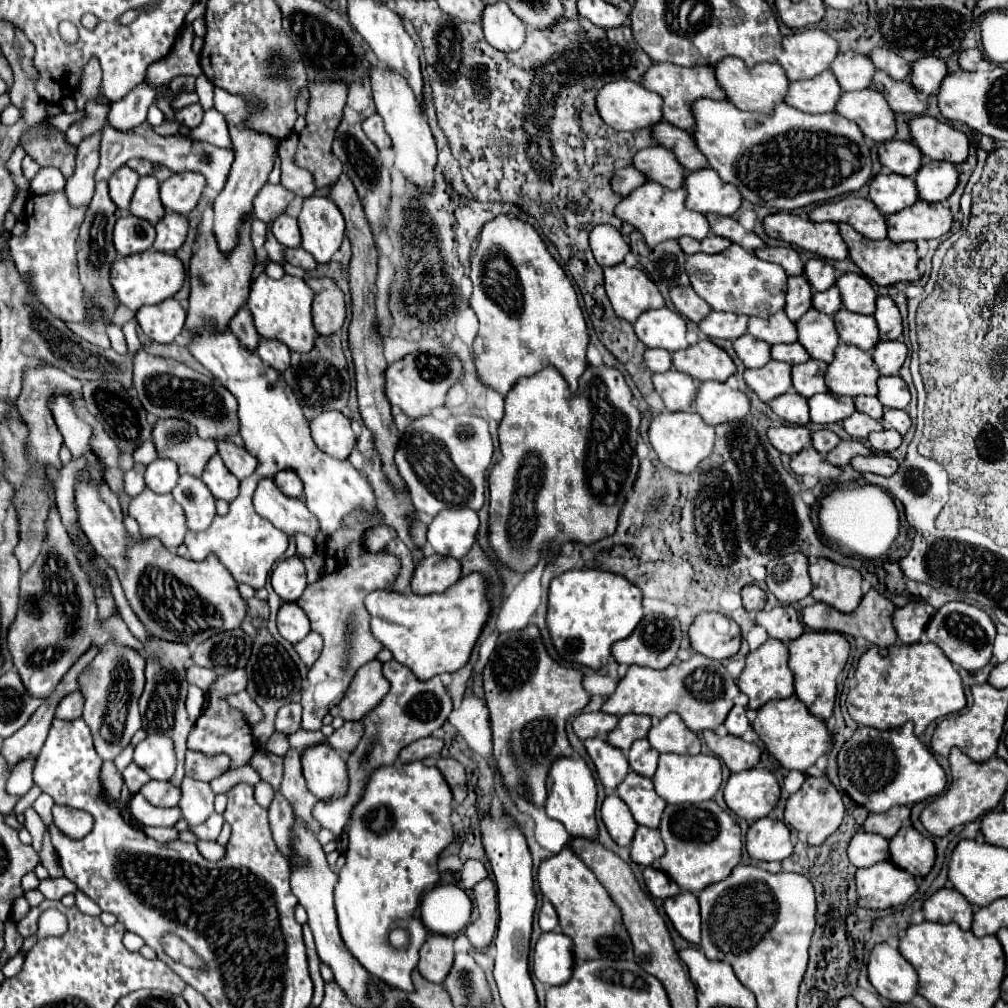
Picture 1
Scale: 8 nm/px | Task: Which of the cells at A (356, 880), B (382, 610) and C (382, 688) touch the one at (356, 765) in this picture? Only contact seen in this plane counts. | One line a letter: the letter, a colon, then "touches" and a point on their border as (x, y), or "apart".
A: touches (364, 785)
B: touches (412, 671)
C: touches (384, 695)

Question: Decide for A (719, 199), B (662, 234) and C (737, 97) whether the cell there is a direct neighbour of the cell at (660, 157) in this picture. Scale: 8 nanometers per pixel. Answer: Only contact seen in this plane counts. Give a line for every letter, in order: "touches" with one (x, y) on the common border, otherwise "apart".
A: touches (684, 179)
B: touches (665, 186)
C: apart

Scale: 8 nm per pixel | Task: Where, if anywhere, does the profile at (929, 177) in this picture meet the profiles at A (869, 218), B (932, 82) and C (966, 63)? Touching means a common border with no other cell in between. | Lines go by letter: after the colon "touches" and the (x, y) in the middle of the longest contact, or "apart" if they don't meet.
A: apart
B: apart
C: apart

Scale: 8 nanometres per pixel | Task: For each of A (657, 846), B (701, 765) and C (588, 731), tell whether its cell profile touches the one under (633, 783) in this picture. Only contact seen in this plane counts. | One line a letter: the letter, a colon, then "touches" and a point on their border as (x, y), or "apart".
A: touches (648, 826)
B: touches (656, 793)
C: apart

